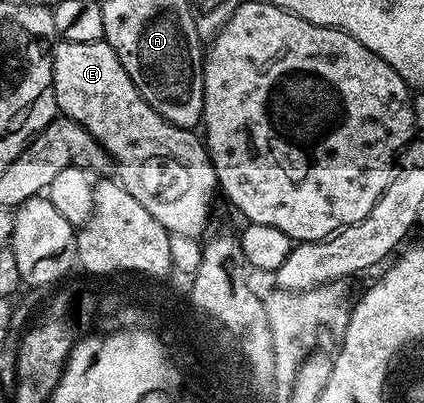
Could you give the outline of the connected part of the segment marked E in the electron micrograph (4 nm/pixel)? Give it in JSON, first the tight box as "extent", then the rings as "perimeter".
{"extent":[53,39,219,238],"perimeter":[[[103,39],[95,43],[71,43],[58,40],[53,46],[53,94],[57,100],[60,116],[79,123],[102,145],[110,158],[121,168],[119,180],[125,189],[170,234],[200,238],[200,233],[209,225],[213,213],[213,200],[219,197],[219,186],[213,161],[205,148],[204,140],[194,130],[180,129],[165,121],[141,96],[131,83],[131,75],[123,71],[119,55]]]}

